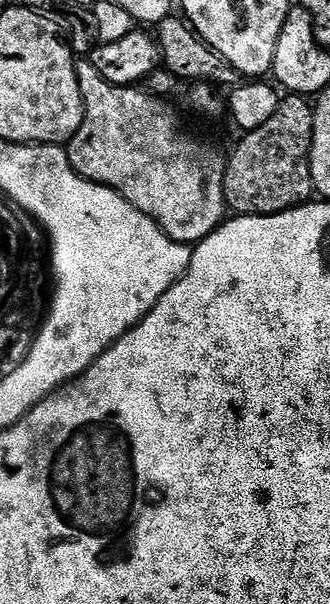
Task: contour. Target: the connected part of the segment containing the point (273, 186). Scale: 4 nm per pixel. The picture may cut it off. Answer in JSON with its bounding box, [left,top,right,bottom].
[224,96,314,216]

